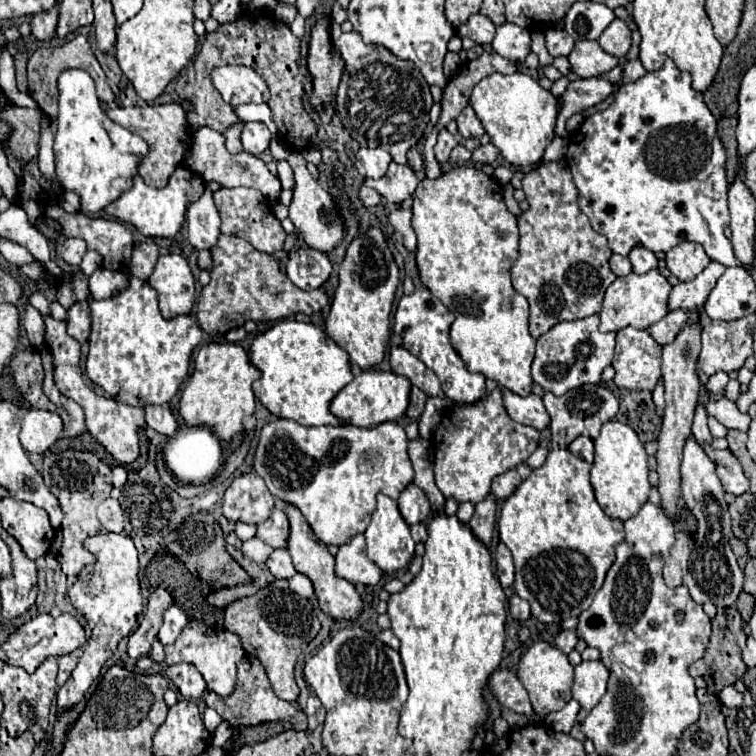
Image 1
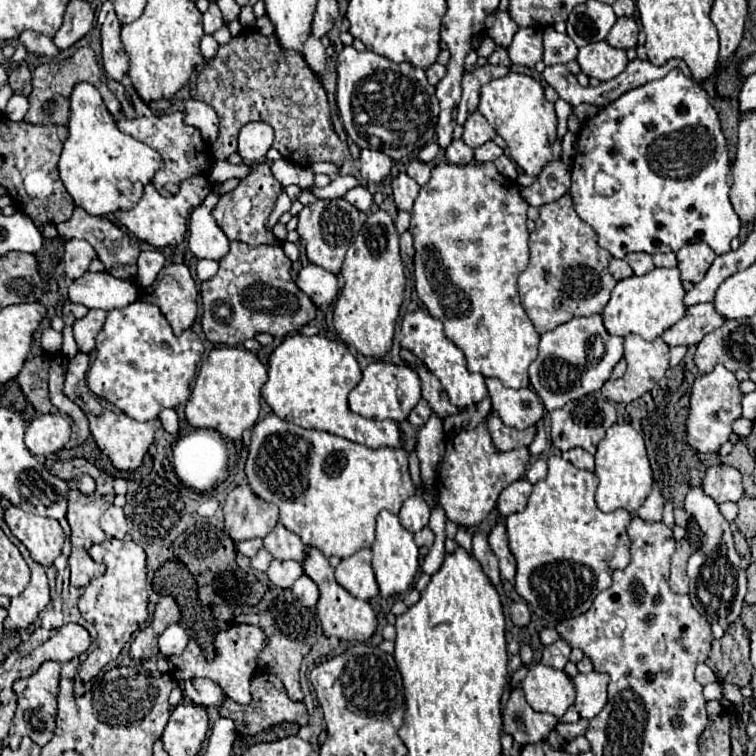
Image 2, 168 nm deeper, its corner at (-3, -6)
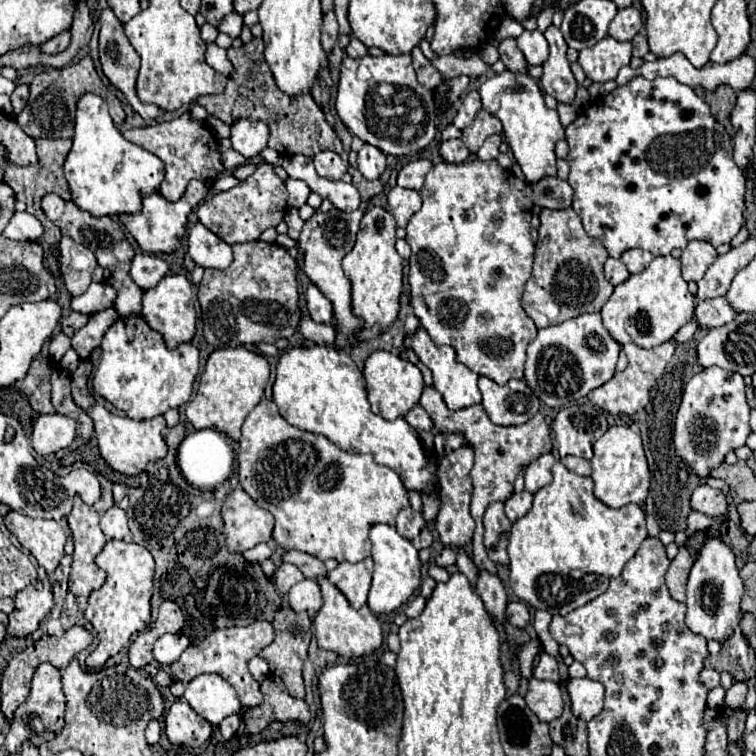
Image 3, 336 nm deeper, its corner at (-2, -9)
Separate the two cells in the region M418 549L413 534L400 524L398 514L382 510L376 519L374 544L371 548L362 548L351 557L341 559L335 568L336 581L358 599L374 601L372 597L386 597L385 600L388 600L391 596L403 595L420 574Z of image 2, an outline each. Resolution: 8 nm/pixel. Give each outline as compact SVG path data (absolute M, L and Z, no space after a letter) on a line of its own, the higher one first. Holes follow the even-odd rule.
M382 510L376 519L375 541L371 546L373 553L371 565L378 582L380 599L386 597L385 600L388 600L391 596L403 595L405 591L410 590L420 574L418 549L413 534L400 524L398 514Z
M362 548L351 557L341 559L335 568L337 583L358 599L374 601L372 597L378 599L380 594L371 565L372 556L371 548Z

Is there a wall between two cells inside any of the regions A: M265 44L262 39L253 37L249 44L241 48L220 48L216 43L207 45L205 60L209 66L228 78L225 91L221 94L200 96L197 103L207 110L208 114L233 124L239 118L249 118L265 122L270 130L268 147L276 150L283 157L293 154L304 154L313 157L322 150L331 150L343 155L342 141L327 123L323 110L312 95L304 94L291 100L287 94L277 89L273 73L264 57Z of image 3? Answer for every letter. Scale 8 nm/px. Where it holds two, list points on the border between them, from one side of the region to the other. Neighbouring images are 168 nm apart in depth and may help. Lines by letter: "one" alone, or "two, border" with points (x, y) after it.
A: two, border (226, 50), (226, 55), (234, 68), (228, 79)

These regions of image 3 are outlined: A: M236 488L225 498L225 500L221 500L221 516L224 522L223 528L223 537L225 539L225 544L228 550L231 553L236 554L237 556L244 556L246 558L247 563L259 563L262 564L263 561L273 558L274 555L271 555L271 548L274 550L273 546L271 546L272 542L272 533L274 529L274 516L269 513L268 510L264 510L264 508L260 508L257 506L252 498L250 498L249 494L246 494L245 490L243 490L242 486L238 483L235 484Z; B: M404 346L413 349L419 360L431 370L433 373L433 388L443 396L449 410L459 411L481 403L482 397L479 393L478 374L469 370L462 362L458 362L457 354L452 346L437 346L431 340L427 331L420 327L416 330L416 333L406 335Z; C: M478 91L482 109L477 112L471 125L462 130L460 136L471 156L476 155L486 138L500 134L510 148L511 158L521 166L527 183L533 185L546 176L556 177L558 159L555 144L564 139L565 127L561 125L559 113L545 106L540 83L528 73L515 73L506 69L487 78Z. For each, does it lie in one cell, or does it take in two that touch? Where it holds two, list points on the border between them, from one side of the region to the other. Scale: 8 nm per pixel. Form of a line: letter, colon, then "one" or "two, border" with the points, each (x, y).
A: two, border (270, 544), (259, 542), (246, 549), (242, 554)
B: one
C: two, border (482, 109), (486, 109), (498, 119), (501, 123), (502, 134)

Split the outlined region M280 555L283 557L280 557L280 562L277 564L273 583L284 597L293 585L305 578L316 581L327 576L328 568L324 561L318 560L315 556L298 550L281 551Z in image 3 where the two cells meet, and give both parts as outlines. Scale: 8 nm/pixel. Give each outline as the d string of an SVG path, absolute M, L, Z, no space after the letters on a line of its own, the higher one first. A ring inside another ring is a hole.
M298 550L281 551L280 562L292 563L303 572L303 575L308 580L318 580L318 578L326 577L328 568L324 561L318 560L315 556L298 552Z
M279 562L274 573L273 583L277 587L278 592L285 597L293 585L304 579L303 572L295 564Z

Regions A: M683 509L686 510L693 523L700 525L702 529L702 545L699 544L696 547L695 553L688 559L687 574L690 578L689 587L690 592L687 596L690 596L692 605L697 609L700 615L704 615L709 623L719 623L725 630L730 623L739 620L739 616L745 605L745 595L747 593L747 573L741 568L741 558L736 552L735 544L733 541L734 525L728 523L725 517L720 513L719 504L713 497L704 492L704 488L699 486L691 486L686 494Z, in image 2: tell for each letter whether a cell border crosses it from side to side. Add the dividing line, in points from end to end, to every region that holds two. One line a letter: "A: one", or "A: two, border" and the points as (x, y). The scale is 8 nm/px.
A: one

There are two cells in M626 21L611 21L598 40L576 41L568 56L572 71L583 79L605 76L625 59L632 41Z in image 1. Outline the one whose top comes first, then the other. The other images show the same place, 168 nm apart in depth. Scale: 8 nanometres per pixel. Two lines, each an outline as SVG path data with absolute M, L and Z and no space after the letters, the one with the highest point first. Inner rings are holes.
M619 18L611 21L607 29L598 37L601 48L610 55L615 55L620 61L624 60L632 41L632 31L626 21Z
M598 40L576 41L568 60L572 71L583 79L605 76L621 64L618 57L601 48Z

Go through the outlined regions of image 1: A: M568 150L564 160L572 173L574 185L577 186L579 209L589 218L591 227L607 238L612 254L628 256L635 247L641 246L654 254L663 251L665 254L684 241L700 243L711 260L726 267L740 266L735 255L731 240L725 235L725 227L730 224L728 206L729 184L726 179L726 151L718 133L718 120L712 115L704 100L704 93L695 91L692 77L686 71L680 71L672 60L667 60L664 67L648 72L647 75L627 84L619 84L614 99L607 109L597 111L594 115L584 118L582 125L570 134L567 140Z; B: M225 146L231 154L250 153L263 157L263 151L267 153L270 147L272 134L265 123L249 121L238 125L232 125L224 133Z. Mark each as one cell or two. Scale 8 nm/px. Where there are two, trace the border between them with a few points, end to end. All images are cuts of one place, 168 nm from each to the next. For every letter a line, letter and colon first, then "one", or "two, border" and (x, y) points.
A: one
B: two, border (243, 123), (239, 138), (244, 151)

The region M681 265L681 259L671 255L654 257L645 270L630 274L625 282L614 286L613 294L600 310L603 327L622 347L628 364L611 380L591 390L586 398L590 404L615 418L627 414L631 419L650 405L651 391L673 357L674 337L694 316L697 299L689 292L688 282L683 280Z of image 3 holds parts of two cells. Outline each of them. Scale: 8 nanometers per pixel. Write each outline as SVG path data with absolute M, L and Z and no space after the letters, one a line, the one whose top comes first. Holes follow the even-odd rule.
M671 255L657 256L645 270L637 274L630 274L625 282L614 286L613 294L601 308L600 314L603 327L621 347L627 343L634 343L636 346L650 349L664 344L664 342L673 342L675 335L679 333L679 329L694 316L697 299L689 292L688 282L683 280L681 265L679 258L674 258Z
M672 341L664 342L664 344L650 349L636 346L634 343L624 344L622 350L628 359L625 370L616 372L611 380L599 388L591 390L586 396L588 402L606 413L612 414L615 418L619 418L619 414L627 414L627 418L631 419L632 415L641 413L650 405L651 391L664 374L665 367L673 357L675 347L676 345Z

